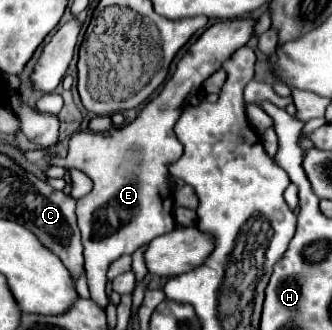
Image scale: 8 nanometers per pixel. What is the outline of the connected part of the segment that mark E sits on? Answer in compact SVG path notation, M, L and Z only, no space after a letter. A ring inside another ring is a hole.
M249 19L219 21L211 25L183 55L163 91L141 109L133 123L119 129L115 127L109 135L91 131L75 133L69 139L69 155L65 158L54 156L49 160L50 167L75 167L93 181L93 191L77 201L77 223L85 247L89 291L99 305L107 305L105 287L109 265L121 255L131 255L137 247L175 229L173 191L167 183L167 165L183 155L183 145L173 127L185 109L185 101L189 101L189 97L201 89L203 81L219 71L223 63L249 41L253 27L255 23ZM62 160L63 166L60 166L58 161Z

